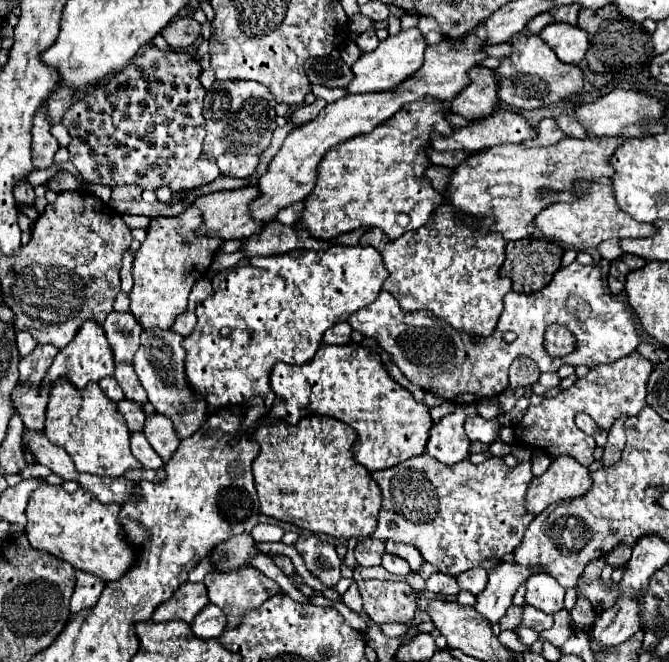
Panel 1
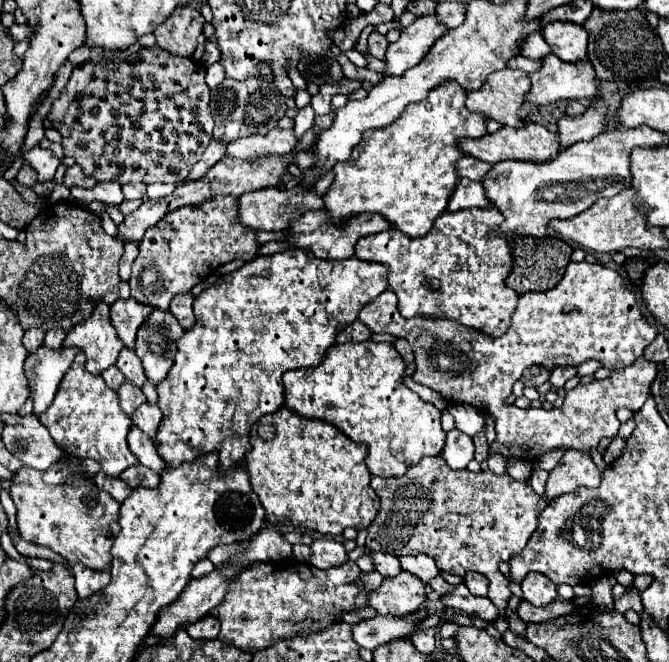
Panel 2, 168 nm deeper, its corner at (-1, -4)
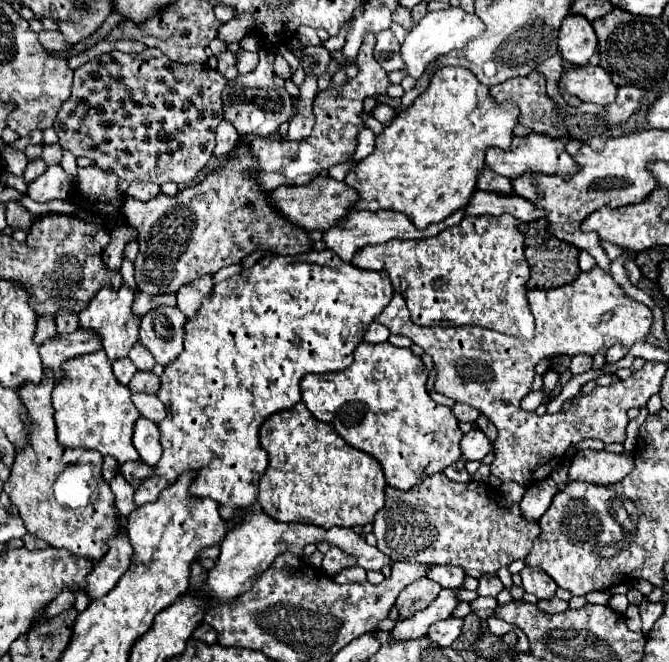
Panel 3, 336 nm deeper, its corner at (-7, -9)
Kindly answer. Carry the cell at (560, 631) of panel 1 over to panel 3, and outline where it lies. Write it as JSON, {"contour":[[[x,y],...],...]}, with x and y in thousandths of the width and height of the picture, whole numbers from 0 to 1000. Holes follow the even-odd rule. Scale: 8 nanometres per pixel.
{"contour":[[[710,903],[710,906],[704,909],[704,921],[707,921],[719,937],[728,937],[728,934],[737,931],[743,914],[744,908],[741,903]]]}

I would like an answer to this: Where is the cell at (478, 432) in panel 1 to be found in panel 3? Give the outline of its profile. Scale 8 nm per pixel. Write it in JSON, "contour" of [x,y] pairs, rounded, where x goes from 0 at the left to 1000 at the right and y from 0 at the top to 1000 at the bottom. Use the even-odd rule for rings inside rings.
{"contour":[[[680,610],[677,625],[686,637],[710,637],[716,631],[716,622],[704,613],[695,613],[695,610]]]}

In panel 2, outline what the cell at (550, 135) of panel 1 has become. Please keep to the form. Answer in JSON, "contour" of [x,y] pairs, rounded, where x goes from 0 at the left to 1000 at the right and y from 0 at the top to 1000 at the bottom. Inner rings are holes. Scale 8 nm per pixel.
{"contour":[[[892,147],[868,174],[862,174],[862,177],[845,174],[833,189],[836,189],[839,222],[851,222],[865,213],[880,213],[889,204],[904,198],[907,159],[898,147]]]}

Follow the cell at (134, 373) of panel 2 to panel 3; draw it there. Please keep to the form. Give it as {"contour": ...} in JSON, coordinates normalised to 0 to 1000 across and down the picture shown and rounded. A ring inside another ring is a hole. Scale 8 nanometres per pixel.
{"contour":[[[208,517],[196,526],[196,532],[193,532],[193,544],[205,553],[208,562],[226,562],[226,556],[232,553],[229,538],[226,538]]]}

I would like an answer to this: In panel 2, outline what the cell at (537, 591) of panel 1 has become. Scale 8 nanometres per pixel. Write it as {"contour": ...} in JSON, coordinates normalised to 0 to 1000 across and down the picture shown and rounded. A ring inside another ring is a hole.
{"contour":[[[788,869],[779,878],[779,890],[782,890],[782,905],[803,917],[824,911],[833,902],[833,884],[815,875],[815,869]]]}

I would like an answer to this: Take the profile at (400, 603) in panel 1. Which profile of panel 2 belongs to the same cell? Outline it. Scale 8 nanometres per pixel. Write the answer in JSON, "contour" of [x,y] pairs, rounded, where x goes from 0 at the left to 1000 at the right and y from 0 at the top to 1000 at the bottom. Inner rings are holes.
{"contour":[[[599,863],[593,872],[578,872],[570,887],[555,896],[552,914],[567,929],[611,929],[638,908],[635,884],[623,869]]]}

